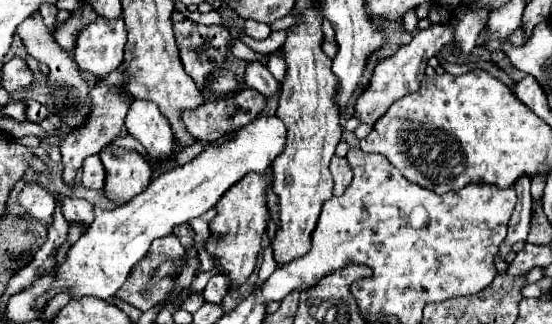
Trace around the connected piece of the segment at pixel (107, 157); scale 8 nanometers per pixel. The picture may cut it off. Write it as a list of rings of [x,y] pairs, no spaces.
[[[106,146],[100,152],[100,158],[106,168],[104,194],[116,206],[126,204],[126,200],[132,200],[134,196],[138,196],[138,192],[144,192],[146,184],[150,184],[150,164],[138,152],[124,148],[112,150],[110,146]]]

